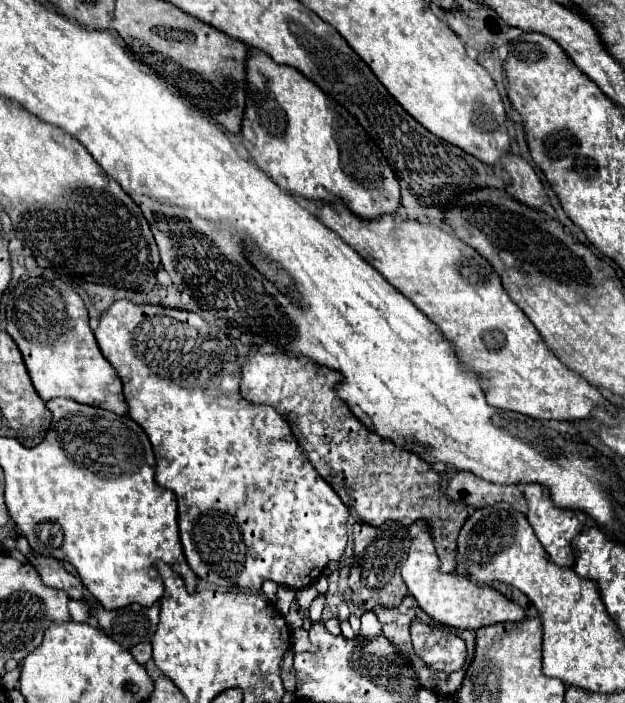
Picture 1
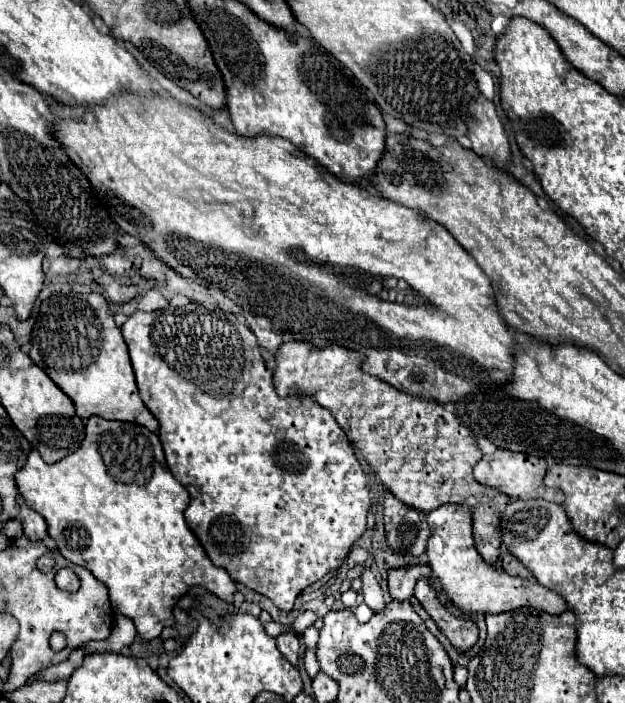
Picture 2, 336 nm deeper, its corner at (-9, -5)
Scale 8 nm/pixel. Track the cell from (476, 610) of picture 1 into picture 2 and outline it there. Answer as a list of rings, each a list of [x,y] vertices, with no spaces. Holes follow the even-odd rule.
[[[444,504],[438,506],[428,514],[430,524],[430,538],[426,546],[428,566],[432,568],[434,576],[442,584],[442,590],[446,592],[446,598],[450,604],[460,608],[466,614],[502,614],[516,608],[536,608],[544,610],[548,614],[562,614],[568,606],[562,596],[556,592],[544,588],[534,578],[514,578],[508,576],[504,570],[496,570],[494,566],[486,564],[482,556],[476,552],[474,540],[472,540],[472,520],[470,512],[456,504]]]

